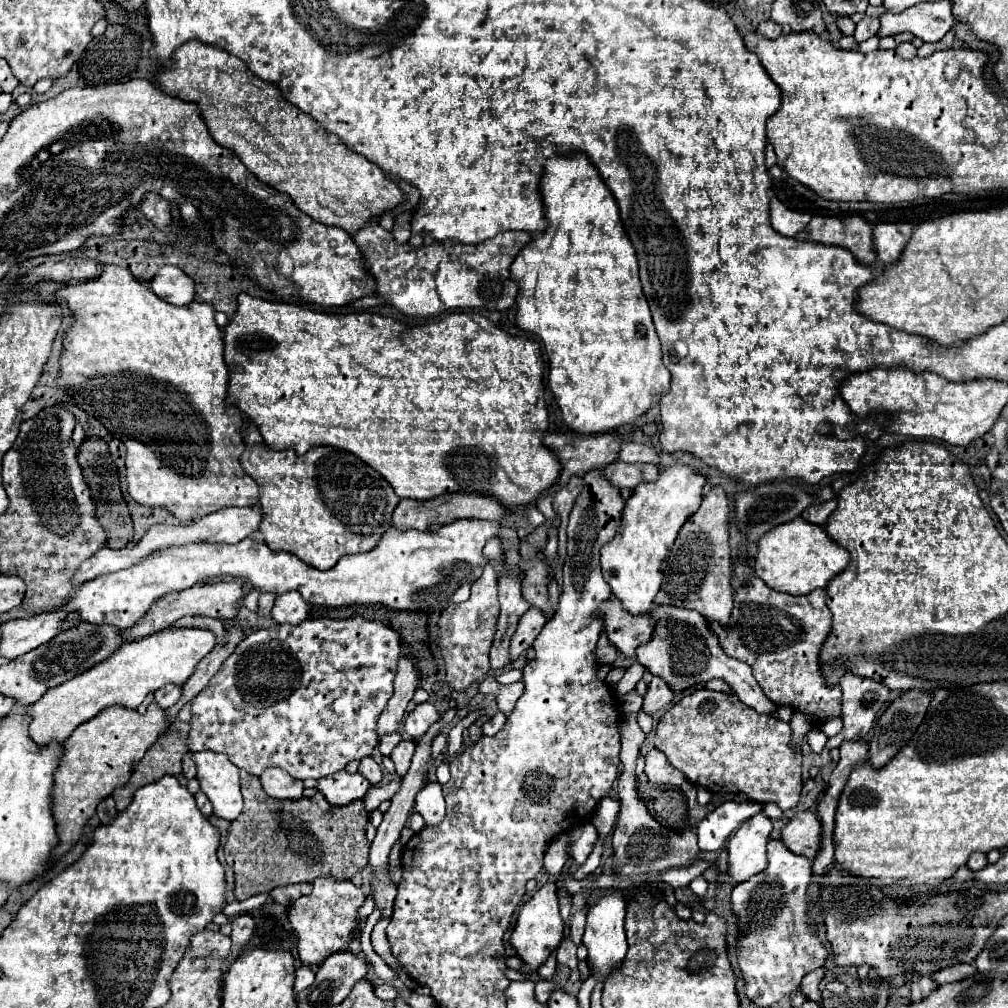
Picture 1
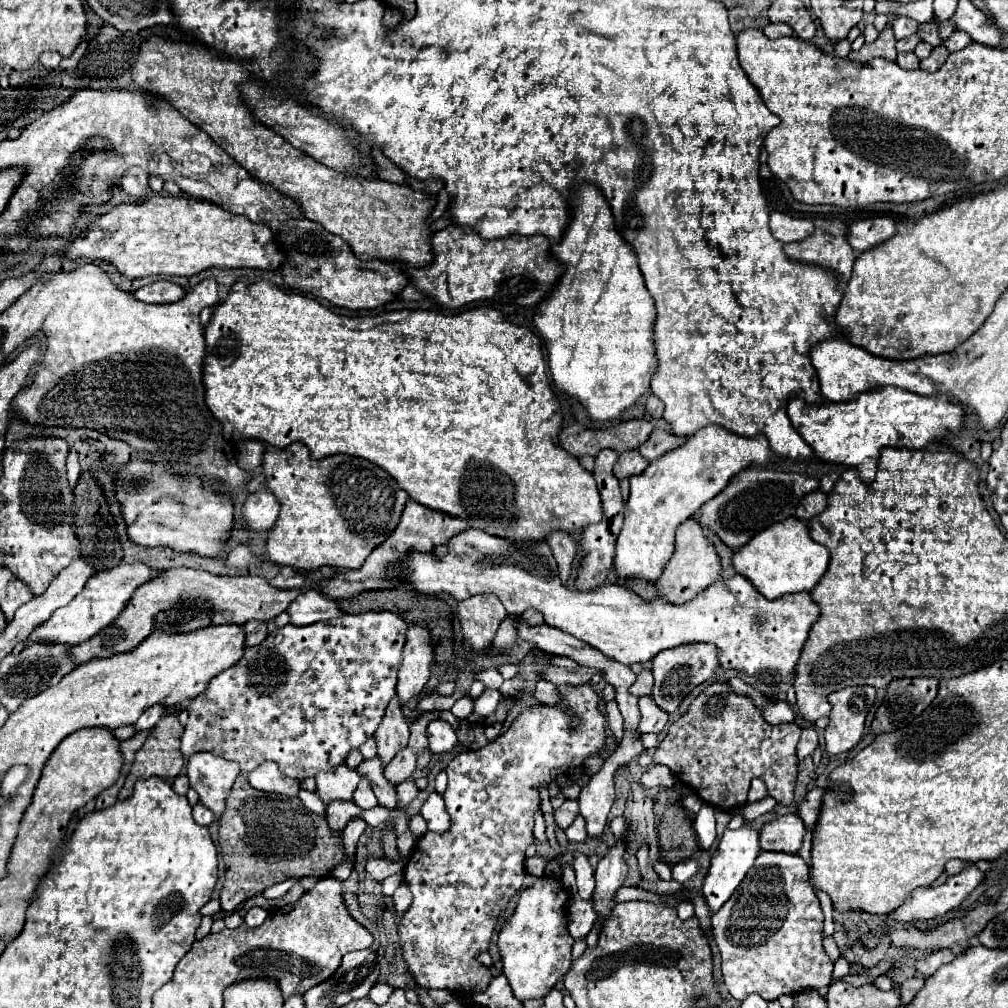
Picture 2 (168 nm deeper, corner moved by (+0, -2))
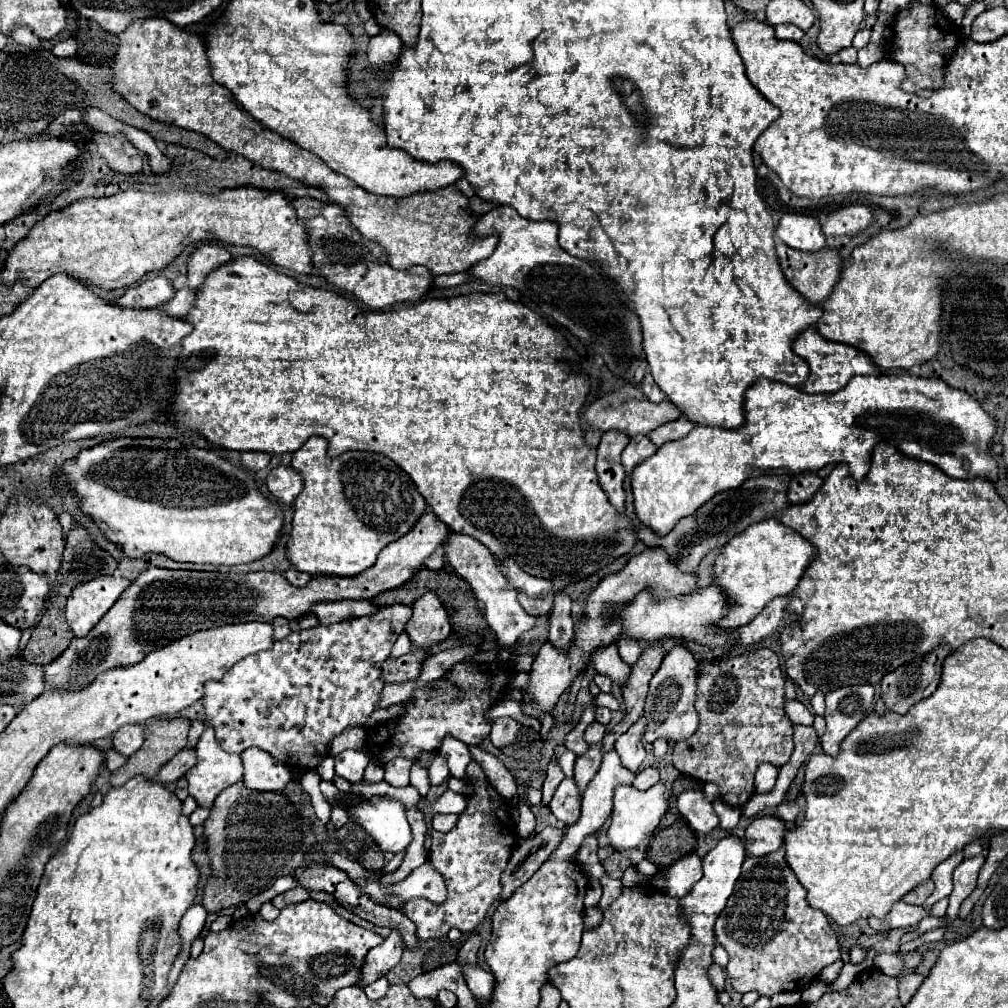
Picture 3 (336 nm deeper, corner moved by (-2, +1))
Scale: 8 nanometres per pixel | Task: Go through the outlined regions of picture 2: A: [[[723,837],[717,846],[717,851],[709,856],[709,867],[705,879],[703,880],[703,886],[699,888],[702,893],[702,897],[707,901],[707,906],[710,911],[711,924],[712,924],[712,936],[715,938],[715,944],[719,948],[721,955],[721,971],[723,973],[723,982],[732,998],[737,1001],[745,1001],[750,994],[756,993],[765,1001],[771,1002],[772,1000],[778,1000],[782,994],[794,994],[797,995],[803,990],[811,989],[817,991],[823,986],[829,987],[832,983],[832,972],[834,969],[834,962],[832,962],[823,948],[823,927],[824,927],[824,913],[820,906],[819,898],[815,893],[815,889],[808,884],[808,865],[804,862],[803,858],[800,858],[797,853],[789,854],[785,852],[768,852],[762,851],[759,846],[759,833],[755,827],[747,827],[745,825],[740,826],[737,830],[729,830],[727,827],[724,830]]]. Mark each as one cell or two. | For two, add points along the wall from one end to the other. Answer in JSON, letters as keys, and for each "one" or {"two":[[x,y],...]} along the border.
{"A":{"two":[[761,850],[734,892],[712,915]]}}

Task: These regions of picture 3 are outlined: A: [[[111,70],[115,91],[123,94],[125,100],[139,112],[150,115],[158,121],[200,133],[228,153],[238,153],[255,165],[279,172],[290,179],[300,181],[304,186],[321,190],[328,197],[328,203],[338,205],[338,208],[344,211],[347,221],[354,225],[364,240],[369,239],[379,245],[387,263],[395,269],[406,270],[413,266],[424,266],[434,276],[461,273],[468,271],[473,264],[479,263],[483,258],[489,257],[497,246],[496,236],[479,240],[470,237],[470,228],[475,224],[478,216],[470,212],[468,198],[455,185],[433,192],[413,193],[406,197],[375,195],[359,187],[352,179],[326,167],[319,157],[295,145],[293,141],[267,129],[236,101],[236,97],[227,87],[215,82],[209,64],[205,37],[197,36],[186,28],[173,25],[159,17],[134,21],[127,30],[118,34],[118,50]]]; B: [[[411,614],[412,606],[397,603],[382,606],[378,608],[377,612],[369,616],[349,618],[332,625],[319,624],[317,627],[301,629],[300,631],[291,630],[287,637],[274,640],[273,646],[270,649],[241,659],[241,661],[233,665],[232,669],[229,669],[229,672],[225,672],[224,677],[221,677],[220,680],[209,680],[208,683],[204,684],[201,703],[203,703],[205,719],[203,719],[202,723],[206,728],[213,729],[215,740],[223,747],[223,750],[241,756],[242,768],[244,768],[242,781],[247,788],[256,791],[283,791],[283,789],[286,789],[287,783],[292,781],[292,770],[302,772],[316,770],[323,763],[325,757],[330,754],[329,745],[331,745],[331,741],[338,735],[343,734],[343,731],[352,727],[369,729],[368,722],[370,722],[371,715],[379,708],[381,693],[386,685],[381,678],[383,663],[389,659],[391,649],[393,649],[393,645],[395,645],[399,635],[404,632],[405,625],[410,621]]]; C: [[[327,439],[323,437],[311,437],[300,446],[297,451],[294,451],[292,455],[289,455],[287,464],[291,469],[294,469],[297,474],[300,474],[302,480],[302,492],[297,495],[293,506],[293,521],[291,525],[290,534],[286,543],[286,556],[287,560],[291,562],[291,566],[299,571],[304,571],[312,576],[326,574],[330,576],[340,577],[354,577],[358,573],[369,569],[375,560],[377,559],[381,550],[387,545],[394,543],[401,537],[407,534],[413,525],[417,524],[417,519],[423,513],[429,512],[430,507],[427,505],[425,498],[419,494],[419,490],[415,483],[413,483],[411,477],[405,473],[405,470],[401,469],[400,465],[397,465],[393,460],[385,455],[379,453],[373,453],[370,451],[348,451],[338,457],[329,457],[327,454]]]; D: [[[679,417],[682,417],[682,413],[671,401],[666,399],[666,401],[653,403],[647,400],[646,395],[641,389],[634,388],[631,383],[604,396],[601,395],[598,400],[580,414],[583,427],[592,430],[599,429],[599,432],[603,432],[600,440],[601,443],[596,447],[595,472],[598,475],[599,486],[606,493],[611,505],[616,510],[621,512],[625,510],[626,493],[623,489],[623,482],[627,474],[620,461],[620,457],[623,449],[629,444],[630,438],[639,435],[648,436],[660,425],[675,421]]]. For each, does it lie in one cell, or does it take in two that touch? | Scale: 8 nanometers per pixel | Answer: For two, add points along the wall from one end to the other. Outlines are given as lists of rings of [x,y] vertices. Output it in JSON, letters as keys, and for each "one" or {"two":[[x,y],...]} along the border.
{"A":"one","B":{"two":[[241,755],[247,748],[256,746],[262,748],[292,769]]},"C":"one","D":{"two":[[603,433],[606,430],[620,430],[630,437]]}}

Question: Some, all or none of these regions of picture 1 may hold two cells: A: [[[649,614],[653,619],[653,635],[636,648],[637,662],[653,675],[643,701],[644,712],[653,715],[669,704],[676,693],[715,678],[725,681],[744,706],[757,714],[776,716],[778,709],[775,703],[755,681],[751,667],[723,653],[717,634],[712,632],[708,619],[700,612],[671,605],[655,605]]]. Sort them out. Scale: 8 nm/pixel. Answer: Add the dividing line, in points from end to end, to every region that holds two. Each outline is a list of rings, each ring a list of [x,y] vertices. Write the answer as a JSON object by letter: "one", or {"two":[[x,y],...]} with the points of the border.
{"A":{"two":[[653,675],[659,675],[675,693]]}}

